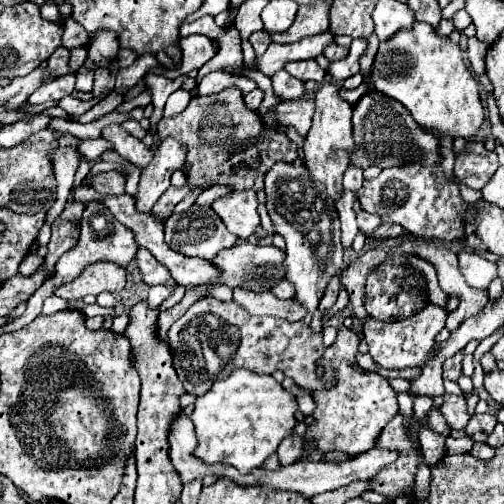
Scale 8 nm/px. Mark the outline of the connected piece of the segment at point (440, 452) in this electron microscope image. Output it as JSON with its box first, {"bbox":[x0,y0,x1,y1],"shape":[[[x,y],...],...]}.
{"bbox":[420,430,444,464],"shape":[[[420,430],[420,444],[424,450],[424,456],[428,456],[428,464],[438,462],[444,456],[444,436],[432,434],[430,430]]]}

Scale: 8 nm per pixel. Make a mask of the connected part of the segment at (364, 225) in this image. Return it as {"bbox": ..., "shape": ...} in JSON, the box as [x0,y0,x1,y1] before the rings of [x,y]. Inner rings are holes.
{"bbox":[356,211,380,236],"shape":[[[365,211],[358,212],[356,219],[357,219],[359,229],[366,236],[374,232],[374,230],[376,230],[376,226],[380,224],[380,216],[376,214],[369,214]]]}

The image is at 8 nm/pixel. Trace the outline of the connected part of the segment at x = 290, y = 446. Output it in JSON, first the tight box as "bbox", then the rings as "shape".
{"bbox":[278,436,304,466],"shape":[[[288,436],[286,440],[282,440],[282,444],[278,446],[280,464],[282,464],[282,466],[288,466],[288,464],[304,458],[302,444],[304,444],[304,438],[302,438],[302,436]]]}

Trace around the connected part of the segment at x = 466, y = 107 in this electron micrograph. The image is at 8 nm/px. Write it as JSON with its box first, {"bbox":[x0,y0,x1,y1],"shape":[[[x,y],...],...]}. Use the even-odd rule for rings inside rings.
{"bbox":[372,22,484,140],"shape":[[[414,22],[412,30],[400,30],[390,40],[380,42],[372,76],[376,90],[402,102],[418,124],[452,140],[472,140],[484,122],[478,82],[464,64],[460,46],[450,38],[440,38],[430,24]]]}

